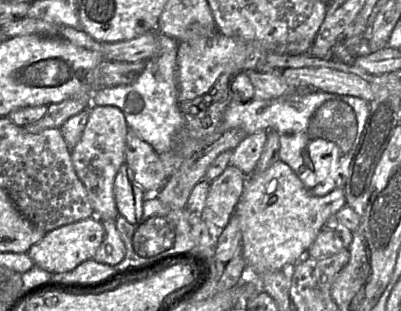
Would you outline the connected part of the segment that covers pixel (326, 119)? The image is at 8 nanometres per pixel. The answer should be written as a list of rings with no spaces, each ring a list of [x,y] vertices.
[[[296,88],[290,95],[271,100],[253,99],[242,103],[231,99],[224,121],[226,129],[243,129],[247,135],[276,131],[280,160],[294,171],[311,195],[322,197],[337,188],[344,188],[369,111],[370,102],[361,98],[314,88]]]

